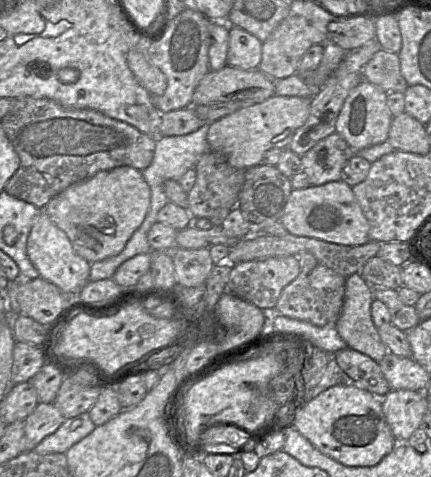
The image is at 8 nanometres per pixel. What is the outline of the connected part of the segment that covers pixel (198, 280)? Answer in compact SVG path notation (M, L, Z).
M176 248L172 259L178 287L195 287L205 283L214 267L209 248Z

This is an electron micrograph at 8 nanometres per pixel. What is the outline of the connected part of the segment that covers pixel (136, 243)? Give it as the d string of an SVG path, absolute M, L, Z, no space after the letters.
M205 123L198 130L186 135L162 137L155 143L156 146L153 160L151 164L142 171L142 175L151 190L151 203L149 211L143 223L133 233L124 249L118 255L91 263L89 281L110 279L123 262L138 254L151 252L151 247L147 239L148 232L153 224L157 222L159 211L169 202L168 197L164 193L164 182L169 179L179 181L187 170L195 168L203 154L211 151L207 141L209 124L210 123Z

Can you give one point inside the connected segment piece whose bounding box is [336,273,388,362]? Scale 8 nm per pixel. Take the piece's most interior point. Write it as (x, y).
(354, 325)

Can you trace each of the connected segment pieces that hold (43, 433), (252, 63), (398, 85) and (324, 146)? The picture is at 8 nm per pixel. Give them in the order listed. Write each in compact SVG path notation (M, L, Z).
M39 403L24 420L22 453L33 451L45 437L53 434L65 420L66 418L54 403Z
M229 27L227 64L241 70L259 67L262 58L262 42L242 28Z
M380 49L361 69L363 80L385 92L404 93L408 84L401 74L400 60L396 53Z
M335 132L301 156L303 172L309 177L311 186L339 181L343 167L353 155L348 143Z

